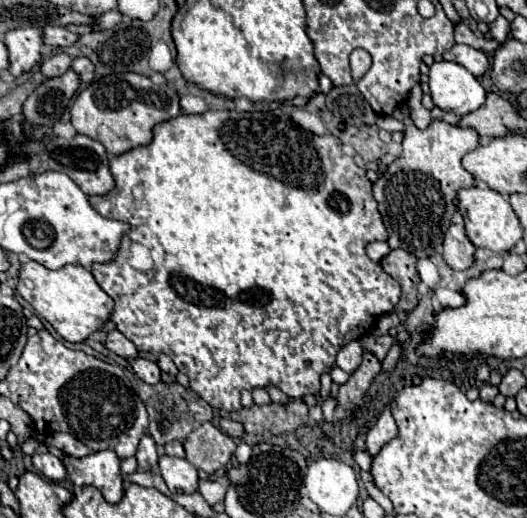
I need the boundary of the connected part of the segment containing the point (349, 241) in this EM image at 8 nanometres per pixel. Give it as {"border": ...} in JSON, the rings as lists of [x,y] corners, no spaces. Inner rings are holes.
{"border":[[[206,111],[200,115],[178,115],[168,121],[162,121],[154,127],[154,139],[148,145],[136,147],[124,155],[110,159],[110,173],[116,181],[116,187],[106,195],[90,197],[90,205],[106,219],[124,221],[130,229],[124,233],[120,249],[112,261],[94,263],[90,269],[96,277],[96,283],[112,297],[114,309],[110,321],[116,329],[124,333],[140,351],[158,357],[166,353],[190,379],[190,389],[196,391],[206,403],[214,409],[238,411],[240,391],[252,387],[278,385],[290,397],[306,397],[320,391],[320,375],[334,367],[336,353],[348,341],[368,335],[376,325],[378,317],[390,313],[400,299],[400,285],[388,273],[380,269],[378,263],[370,261],[364,247],[370,241],[386,241],[388,233],[384,229],[382,217],[376,209],[376,199],[372,195],[372,181],[366,175],[366,169],[358,167],[352,157],[342,153],[342,143],[334,135],[314,135],[288,117],[278,117],[264,111]],[[142,243],[150,247],[154,257],[154,267],[150,271],[136,271],[128,265],[128,245]]]}

